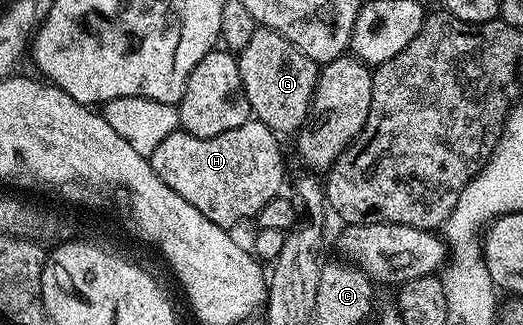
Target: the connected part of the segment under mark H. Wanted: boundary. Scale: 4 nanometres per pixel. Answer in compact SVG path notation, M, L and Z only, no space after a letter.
M249 118L242 126L234 126L234 130L226 130L226 134L214 138L198 138L183 130L171 132L150 159L154 174L174 194L182 194L210 222L232 230L239 220L251 221L266 202L281 195L284 152L280 149L280 140L261 120Z

